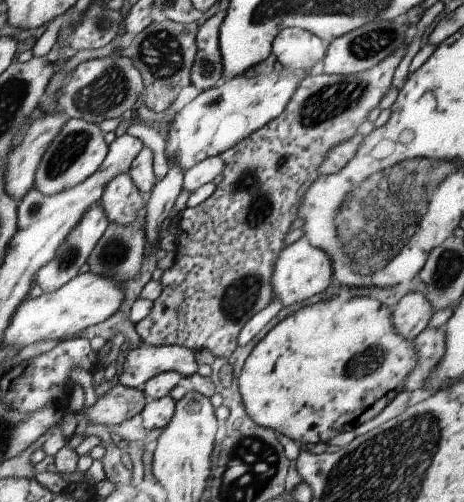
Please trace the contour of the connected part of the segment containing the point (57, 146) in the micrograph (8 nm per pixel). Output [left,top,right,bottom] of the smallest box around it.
[33,118,108,195]

